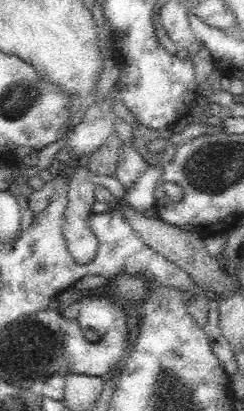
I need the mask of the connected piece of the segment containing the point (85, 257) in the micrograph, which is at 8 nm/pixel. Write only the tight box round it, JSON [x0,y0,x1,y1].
[62,159,99,266]

